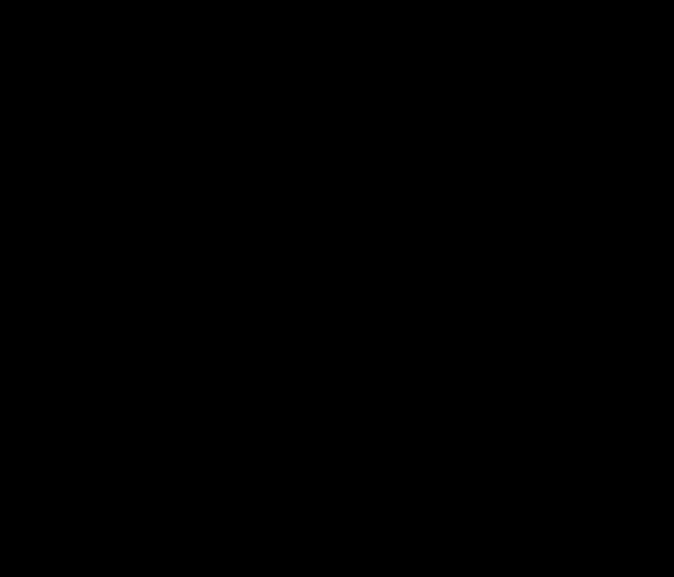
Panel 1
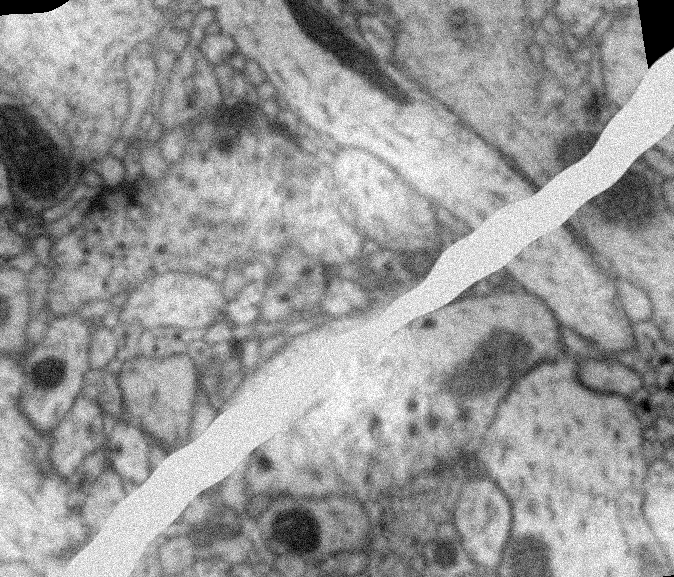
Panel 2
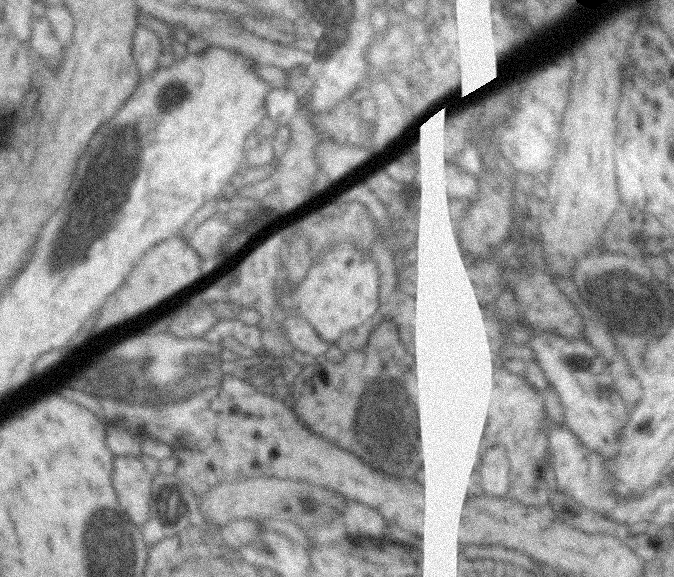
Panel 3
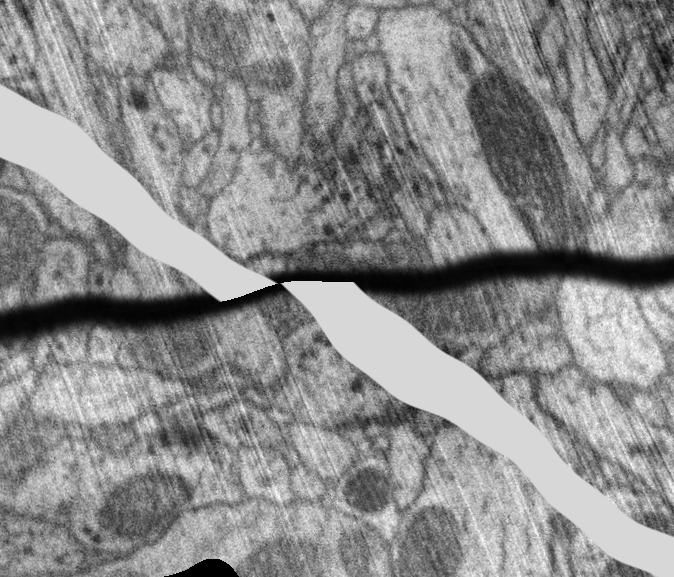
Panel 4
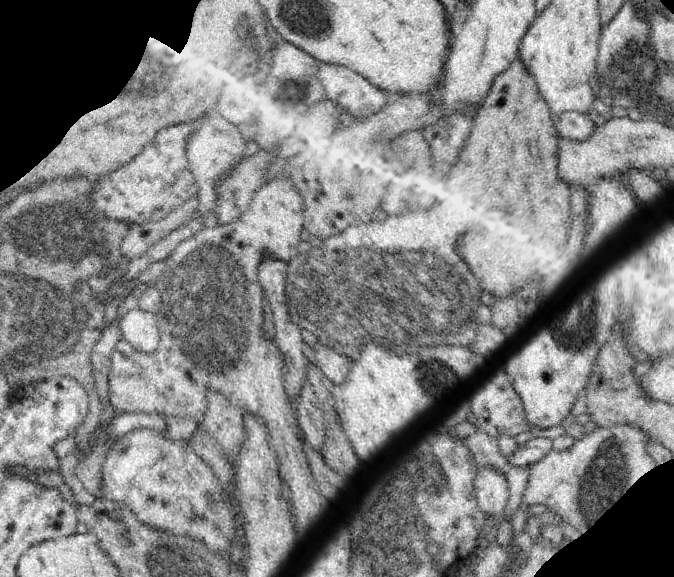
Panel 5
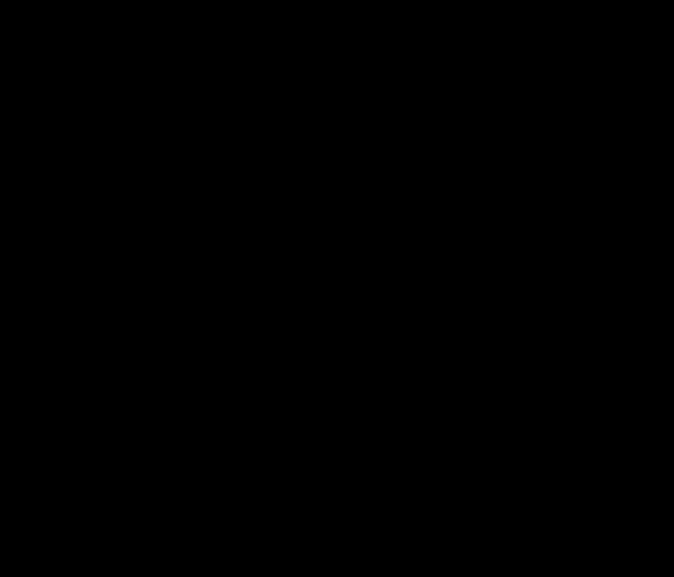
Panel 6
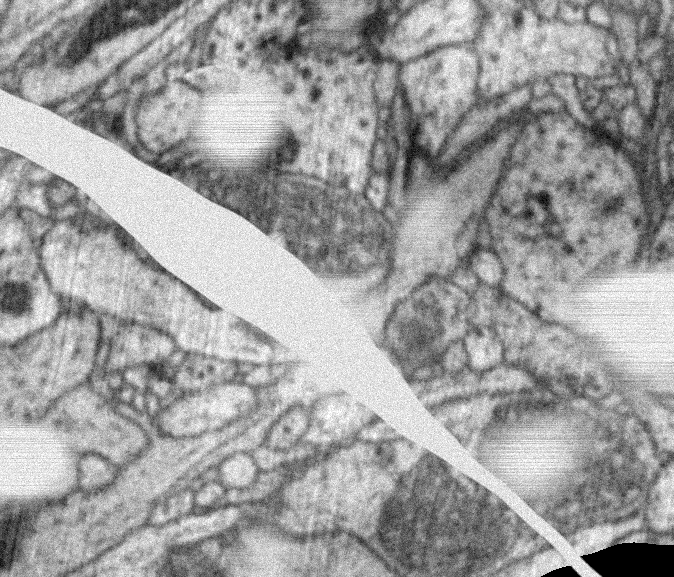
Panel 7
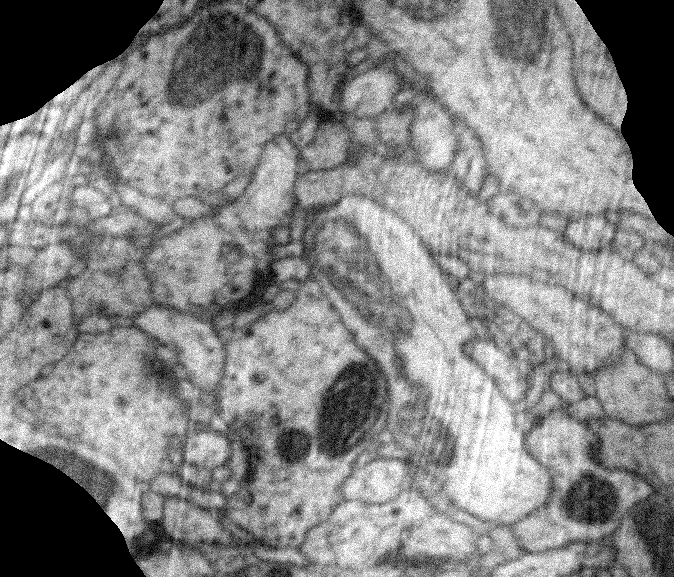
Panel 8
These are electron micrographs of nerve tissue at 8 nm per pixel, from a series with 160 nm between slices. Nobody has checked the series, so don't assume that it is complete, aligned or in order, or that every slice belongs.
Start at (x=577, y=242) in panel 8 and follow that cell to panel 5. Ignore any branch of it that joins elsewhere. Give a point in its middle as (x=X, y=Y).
(x=210, y=154)

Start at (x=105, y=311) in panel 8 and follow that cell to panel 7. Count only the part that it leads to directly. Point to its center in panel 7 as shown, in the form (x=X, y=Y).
(x=519, y=42)

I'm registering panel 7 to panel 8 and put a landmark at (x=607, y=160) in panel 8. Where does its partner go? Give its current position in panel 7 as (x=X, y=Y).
(x=282, y=525)

